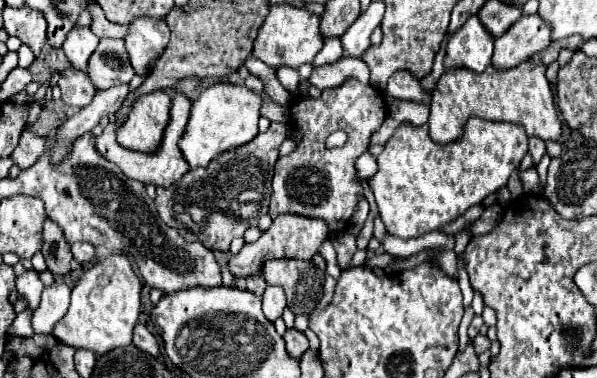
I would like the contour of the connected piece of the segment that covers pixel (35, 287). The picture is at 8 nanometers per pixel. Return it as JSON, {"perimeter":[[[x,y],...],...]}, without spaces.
{"perimeter":[[[28,270],[16,278],[16,290],[18,290],[18,294],[24,294],[28,298],[28,308],[36,310],[36,304],[40,302],[40,294],[42,294],[44,286],[34,270]]]}

